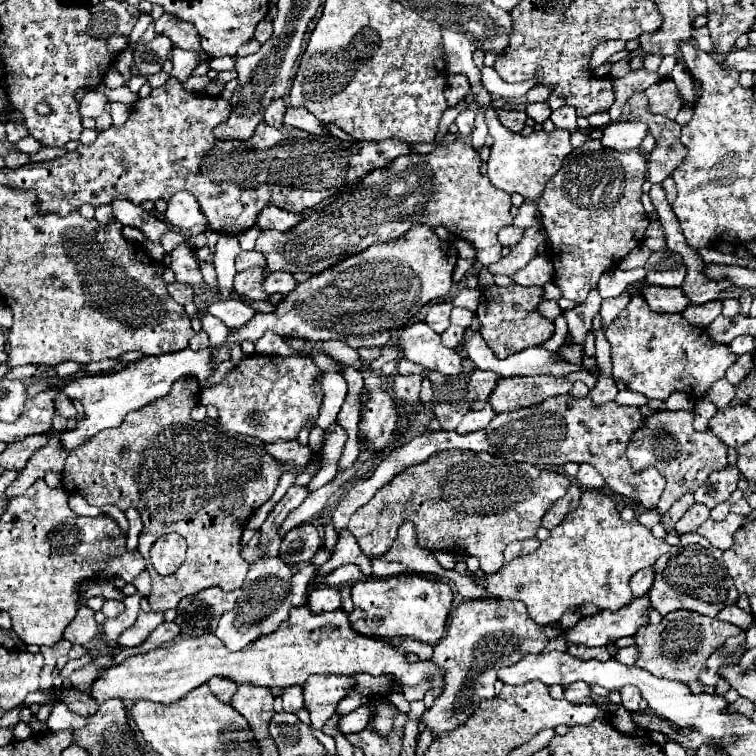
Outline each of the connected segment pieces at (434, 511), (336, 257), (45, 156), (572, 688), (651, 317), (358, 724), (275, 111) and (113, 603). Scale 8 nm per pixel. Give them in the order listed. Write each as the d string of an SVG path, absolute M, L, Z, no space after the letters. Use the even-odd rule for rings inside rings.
M444 450L432 454L424 464L406 468L382 486L368 504L352 514L348 530L356 536L362 552L376 558L392 546L400 524L412 520L422 548L476 556L480 568L494 574L502 568L504 548L510 542L534 538L542 526L542 516L568 488L568 476L554 470L506 462L484 452Z
M450 142L430 154L408 154L392 160L388 168L376 168L360 182L322 210L314 210L288 232L262 230L256 250L268 260L268 270L318 274L340 260L362 252L374 242L398 240L408 228L428 224L444 226L478 250L478 262L488 266L502 258L498 242L500 228L512 224L510 194L494 188L480 174L480 156L470 142Z
M41 147L40 152L36 154L30 154L30 160L32 162L42 162L42 160L54 160L54 158L60 158L66 154L66 148L44 148Z
M574 682L574 684L566 686L566 690L564 690L564 698L574 704L582 702L582 698L588 698L588 696L590 696L590 686L586 682Z
M632 296L624 312L608 326L606 340L612 346L612 376L618 390L640 392L646 398L658 400L666 400L674 392L702 398L710 384L724 378L726 368L738 358L728 346L716 344L706 328L684 322L680 314L652 312L642 296Z
M362 704L362 706L356 708L354 712L342 716L340 722L338 722L338 728L340 728L340 732L346 736L346 734L350 734L350 732L358 732L358 730L366 728L368 720L370 720L370 706L368 706L368 704Z
M274 100L266 112L264 112L264 120L266 124L272 124L274 128L282 128L282 118L284 118L284 112L286 112L286 106L284 106L284 100Z
M106 600L104 606L102 606L102 614L104 614L106 618L116 618L122 610L124 610L122 600Z

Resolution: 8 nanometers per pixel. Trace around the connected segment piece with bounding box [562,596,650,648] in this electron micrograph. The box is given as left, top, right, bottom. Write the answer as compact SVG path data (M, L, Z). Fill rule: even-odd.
M648 596L634 598L630 604L618 612L598 612L594 616L584 616L576 626L562 632L562 638L568 646L608 646L618 638L634 636L634 632L648 624Z

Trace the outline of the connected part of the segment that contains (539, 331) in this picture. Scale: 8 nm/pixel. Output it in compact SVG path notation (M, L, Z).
M486 288L482 290L480 296L480 306L478 306L478 320L480 320L480 330L482 330L482 338L486 340L486 344L494 350L494 354L498 358L508 358L528 346L538 346L544 344L552 332L554 332L554 324L546 318L542 318L536 312L536 306L542 300L542 288Z

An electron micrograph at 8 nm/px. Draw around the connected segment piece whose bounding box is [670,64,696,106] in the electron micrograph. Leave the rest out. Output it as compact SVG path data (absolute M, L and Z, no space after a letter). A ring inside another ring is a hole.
M678 64L678 66L674 66L670 78L674 80L676 90L680 92L680 100L684 100L684 106L692 106L694 100L696 100L696 92L694 92L694 80L692 80L692 76L688 76L688 74L684 72L684 68Z

